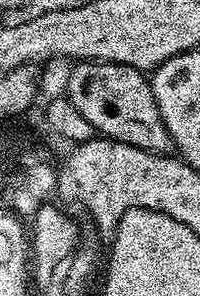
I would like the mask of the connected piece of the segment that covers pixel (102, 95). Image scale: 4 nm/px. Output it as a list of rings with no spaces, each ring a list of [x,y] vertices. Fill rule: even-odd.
[[[80,61],[73,68],[66,81],[65,96],[70,98],[72,107],[92,123],[95,134],[140,147],[149,153],[171,152],[168,127],[164,127],[164,119],[160,119],[150,77],[143,70],[107,61]]]

